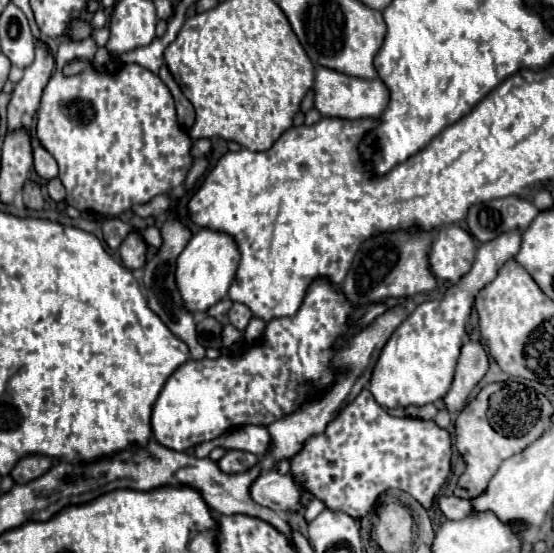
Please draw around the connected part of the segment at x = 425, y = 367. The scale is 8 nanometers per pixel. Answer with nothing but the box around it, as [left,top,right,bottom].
[369,228,521,408]

